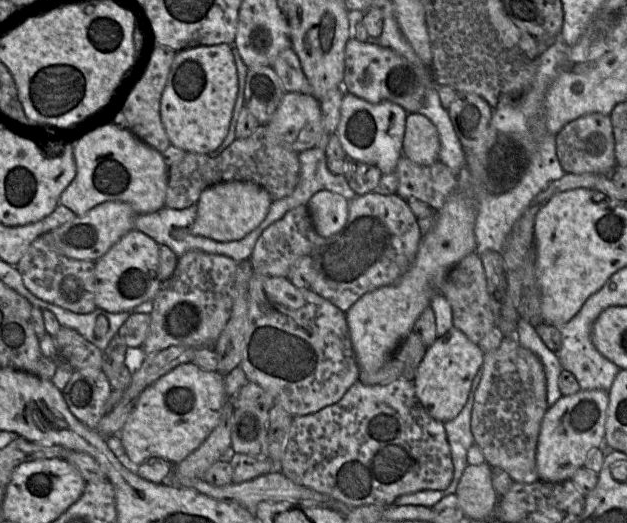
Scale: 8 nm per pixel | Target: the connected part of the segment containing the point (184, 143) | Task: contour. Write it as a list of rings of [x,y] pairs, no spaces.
[[[229,44],[177,52],[160,100],[161,121],[171,145],[187,153],[215,151],[227,136],[237,92],[237,68]]]

